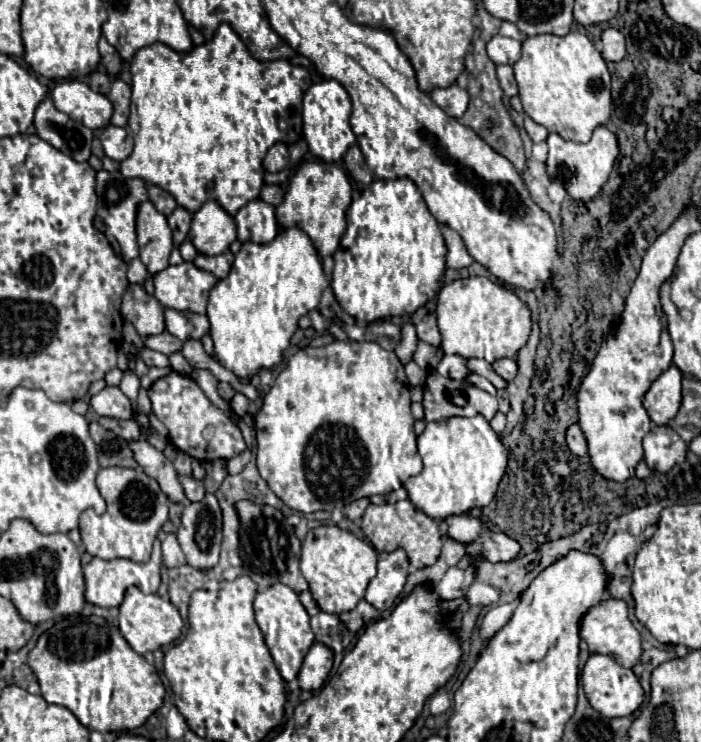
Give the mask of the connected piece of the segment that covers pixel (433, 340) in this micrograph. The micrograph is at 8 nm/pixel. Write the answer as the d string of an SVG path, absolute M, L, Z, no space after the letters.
M428 314L418 326L418 338L422 342L428 342L430 346L440 346L442 344L442 336L440 336L440 330L438 330L438 324L436 324L436 314Z

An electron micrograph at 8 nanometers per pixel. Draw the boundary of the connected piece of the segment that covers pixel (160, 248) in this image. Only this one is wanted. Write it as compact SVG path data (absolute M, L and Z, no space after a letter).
M144 202L138 208L136 218L140 260L148 268L150 276L166 270L170 264L170 252L174 248L172 230L166 222L166 216L160 214L152 202Z

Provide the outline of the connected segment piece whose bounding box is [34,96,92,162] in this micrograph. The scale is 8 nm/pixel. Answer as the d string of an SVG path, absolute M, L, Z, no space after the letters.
M46 96L38 104L34 114L34 126L36 126L36 136L52 144L54 148L62 150L66 156L72 156L74 160L84 160L84 162L90 158L92 130L64 116L64 112L58 112L50 96Z

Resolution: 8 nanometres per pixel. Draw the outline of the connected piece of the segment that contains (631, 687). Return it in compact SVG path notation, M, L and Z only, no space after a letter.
M592 654L588 658L582 670L582 686L592 708L596 708L602 716L608 716L608 718L630 716L644 702L644 690L638 678L634 676L634 672L630 668L624 668L612 656L606 656L606 654Z

